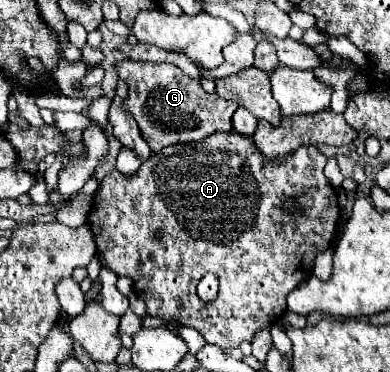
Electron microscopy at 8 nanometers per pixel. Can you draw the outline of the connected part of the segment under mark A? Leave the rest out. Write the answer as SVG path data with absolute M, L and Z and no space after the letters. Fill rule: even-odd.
M215 132L215 134L207 136L205 140L201 140L201 142L167 146L161 152L151 154L149 160L145 160L141 164L141 168L139 168L139 172L135 176L127 178L127 176L123 176L121 172L115 170L115 172L111 172L109 176L105 176L101 180L101 184L99 184L95 196L93 196L91 212L87 216L87 226L91 228L93 238L95 238L95 246L97 246L97 252L99 252L99 262L103 266L109 266L111 272L129 276L133 280L133 292L139 298L143 298L147 314L151 314L151 316L157 314L163 320L175 320L181 326L191 326L207 340L207 344L213 344L213 346L217 346L221 350L237 348L245 340L251 342L257 330L275 324L277 318L283 316L283 312L287 310L287 304L285 304L287 294L293 288L297 288L303 280L307 280L307 276L313 274L313 260L315 260L317 252L325 250L333 240L333 234L335 234L335 228L337 228L337 222L339 222L341 214L339 214L337 190L329 184L329 180L323 174L325 164L327 164L327 158L315 146L301 146L297 152L289 154L287 158L275 160L275 162L267 160L267 158L263 158L259 154L257 146L253 144L253 140L249 136L239 136L237 132ZM287 198L295 198L303 206L303 212L297 218L291 218L289 214L283 212L283 202ZM155 232L163 232L163 236L155 238L153 236ZM205 272L213 272L219 278L219 296L217 296L217 300L213 300L209 304L203 304L197 298L197 292L195 292L197 282L205 276Z

